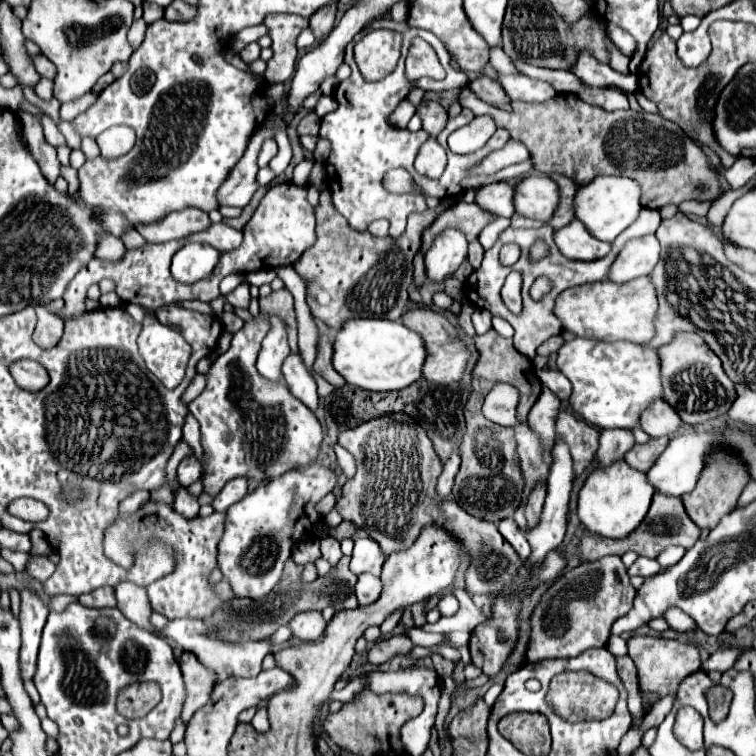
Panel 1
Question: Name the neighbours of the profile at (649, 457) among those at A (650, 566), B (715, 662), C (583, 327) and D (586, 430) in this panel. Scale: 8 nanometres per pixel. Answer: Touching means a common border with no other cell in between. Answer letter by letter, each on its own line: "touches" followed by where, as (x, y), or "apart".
A: apart
B: apart
C: apart
D: apart

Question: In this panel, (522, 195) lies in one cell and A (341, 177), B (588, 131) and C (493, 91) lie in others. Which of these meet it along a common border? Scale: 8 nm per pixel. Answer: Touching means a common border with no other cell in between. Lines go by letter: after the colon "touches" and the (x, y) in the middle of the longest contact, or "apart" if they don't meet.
A: touches (524, 176)
B: touches (540, 172)
C: apart

